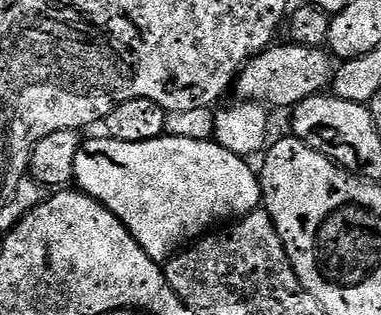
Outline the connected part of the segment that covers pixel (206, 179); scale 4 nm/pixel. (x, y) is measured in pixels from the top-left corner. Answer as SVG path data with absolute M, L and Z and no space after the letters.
M108 136L100 137L101 138L93 138L90 142L88 139L81 143L81 152L79 156L76 157L76 189L80 190L82 194L88 194L90 198L101 203L102 206L106 206L106 208L128 228L129 235L144 248L152 262L158 264L168 262L169 259L182 248L188 247L190 244L204 238L205 235L210 233L214 228L220 227L230 220L240 220L244 218L246 214L253 213L254 210L262 205L263 195L258 171L254 169L254 167L252 170L252 168L248 166L250 163L246 161L244 157L233 155L214 140L204 142L203 140L183 140L182 138L162 136L155 140L140 142L139 144L127 144L123 140L115 140Z

